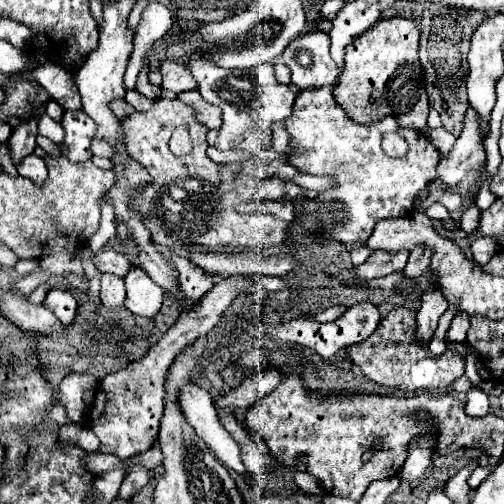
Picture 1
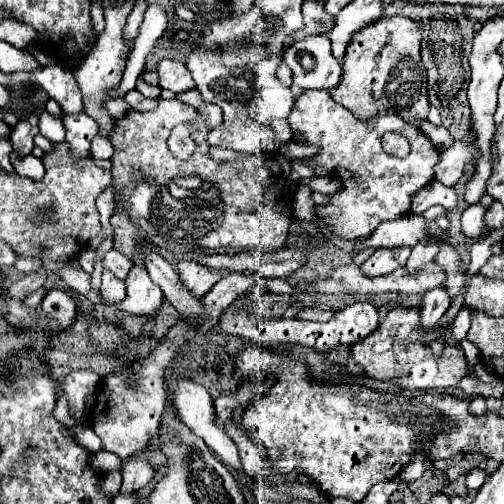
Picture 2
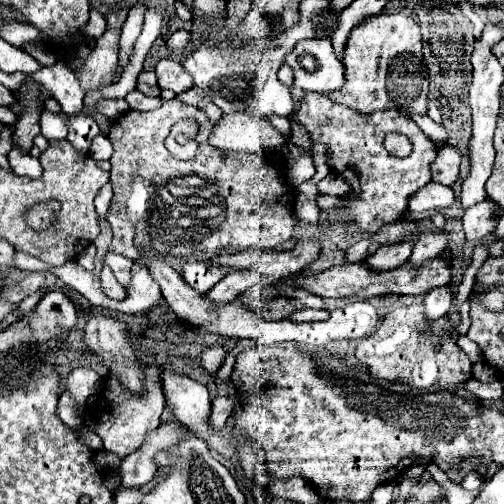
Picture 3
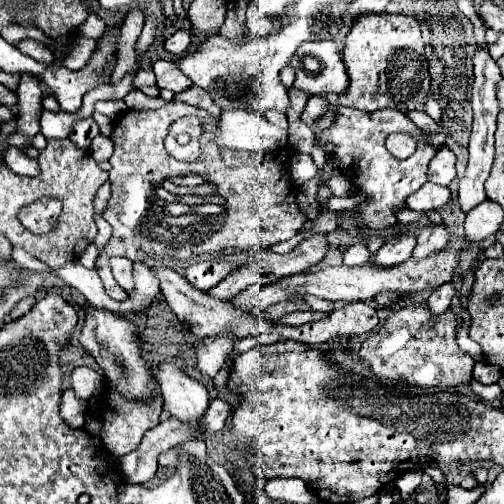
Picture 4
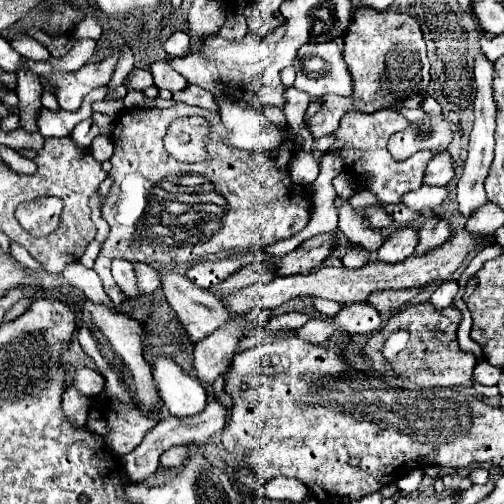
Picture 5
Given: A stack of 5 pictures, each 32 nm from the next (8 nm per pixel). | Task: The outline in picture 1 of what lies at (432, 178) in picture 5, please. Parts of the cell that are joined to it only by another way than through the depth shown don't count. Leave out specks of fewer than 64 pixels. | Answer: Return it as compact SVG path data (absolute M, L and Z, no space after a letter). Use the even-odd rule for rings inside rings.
M468 106L464 114L464 126L460 138L456 140L452 152L442 156L438 164L438 176L448 184L458 184L468 172L480 172L486 164L486 154L482 148L482 132L480 132L480 118L476 110Z

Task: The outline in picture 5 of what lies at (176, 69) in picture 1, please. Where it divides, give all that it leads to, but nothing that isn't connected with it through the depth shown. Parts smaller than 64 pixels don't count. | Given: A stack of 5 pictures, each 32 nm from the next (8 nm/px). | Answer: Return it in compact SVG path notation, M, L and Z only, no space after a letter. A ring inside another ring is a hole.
M156 62L152 64L152 76L154 76L154 84L158 88L166 88L166 90L172 90L172 92L178 92L178 90L184 90L188 86L188 80L184 80L184 76L176 74L176 70L166 64L166 62Z

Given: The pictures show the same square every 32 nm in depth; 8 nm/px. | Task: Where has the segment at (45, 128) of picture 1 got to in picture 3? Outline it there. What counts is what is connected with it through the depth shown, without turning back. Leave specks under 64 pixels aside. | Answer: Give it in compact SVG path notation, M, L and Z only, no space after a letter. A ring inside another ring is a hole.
M42 112L39 125L40 133L48 140L62 140L68 134L66 128L66 114L52 114L52 112Z

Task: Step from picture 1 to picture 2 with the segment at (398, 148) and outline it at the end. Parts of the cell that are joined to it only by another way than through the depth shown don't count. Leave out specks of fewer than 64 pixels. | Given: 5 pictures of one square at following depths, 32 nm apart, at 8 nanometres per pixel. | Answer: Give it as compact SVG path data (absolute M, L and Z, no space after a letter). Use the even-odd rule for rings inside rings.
M384 134L382 144L384 144L384 150L392 156L404 156L404 150L410 148L406 138L400 136L400 134Z

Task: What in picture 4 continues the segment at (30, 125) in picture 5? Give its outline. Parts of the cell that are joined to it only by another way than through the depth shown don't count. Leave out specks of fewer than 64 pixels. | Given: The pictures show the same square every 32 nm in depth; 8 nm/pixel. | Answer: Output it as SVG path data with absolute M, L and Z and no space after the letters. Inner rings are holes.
M22 74L20 86L16 90L18 94L18 132L26 136L26 140L32 140L40 132L40 112L42 112L42 90L40 82L32 74Z

